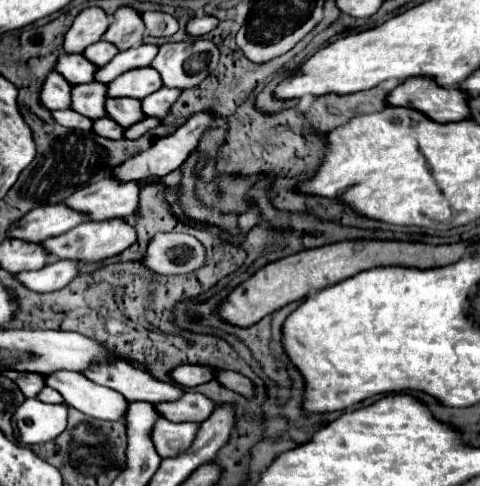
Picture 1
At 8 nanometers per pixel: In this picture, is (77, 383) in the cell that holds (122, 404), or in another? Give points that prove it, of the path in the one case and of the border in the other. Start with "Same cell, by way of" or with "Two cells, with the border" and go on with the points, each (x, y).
Same cell, by way of (100, 395)

